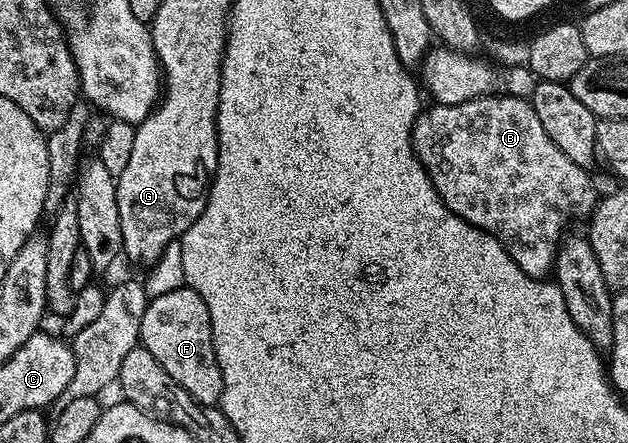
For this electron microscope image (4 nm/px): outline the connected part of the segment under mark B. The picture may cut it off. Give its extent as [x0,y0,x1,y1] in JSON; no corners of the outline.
[412,93,598,279]

